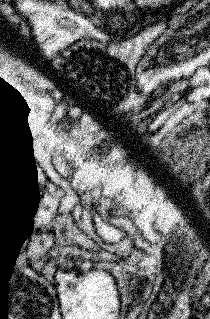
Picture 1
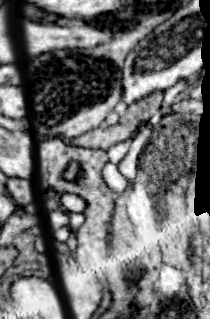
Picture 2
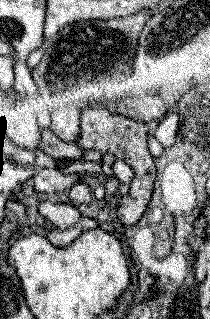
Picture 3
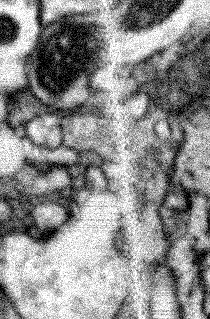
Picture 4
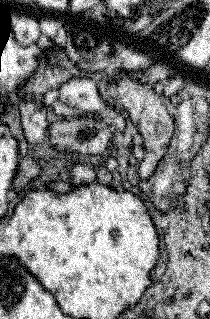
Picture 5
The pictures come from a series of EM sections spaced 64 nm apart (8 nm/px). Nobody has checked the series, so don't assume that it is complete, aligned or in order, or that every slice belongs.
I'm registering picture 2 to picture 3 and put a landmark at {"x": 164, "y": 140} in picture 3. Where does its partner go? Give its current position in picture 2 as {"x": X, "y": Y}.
{"x": 126, "y": 171}

